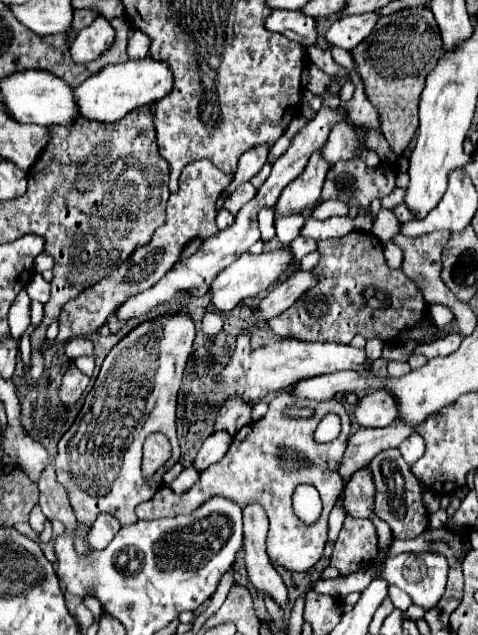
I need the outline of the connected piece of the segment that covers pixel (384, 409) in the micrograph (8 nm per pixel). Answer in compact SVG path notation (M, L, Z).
M387 389L367 393L355 407L355 419L363 427L391 425L397 419L397 415L399 415L399 403Z

